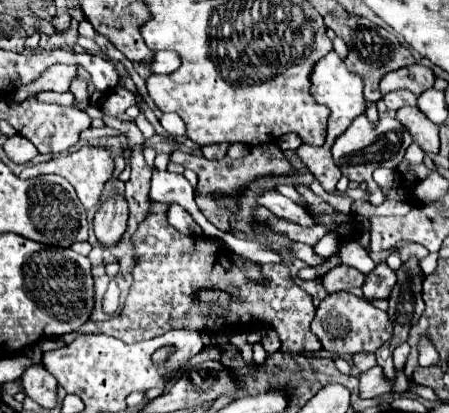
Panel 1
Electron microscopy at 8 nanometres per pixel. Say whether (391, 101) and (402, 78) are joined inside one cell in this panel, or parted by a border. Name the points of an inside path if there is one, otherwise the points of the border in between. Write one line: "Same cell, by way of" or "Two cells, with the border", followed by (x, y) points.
Two cells, with the border (382, 96), (385, 96), (387, 93), (390, 93), (391, 91), (401, 89), (412, 91), (415, 95), (418, 96)

